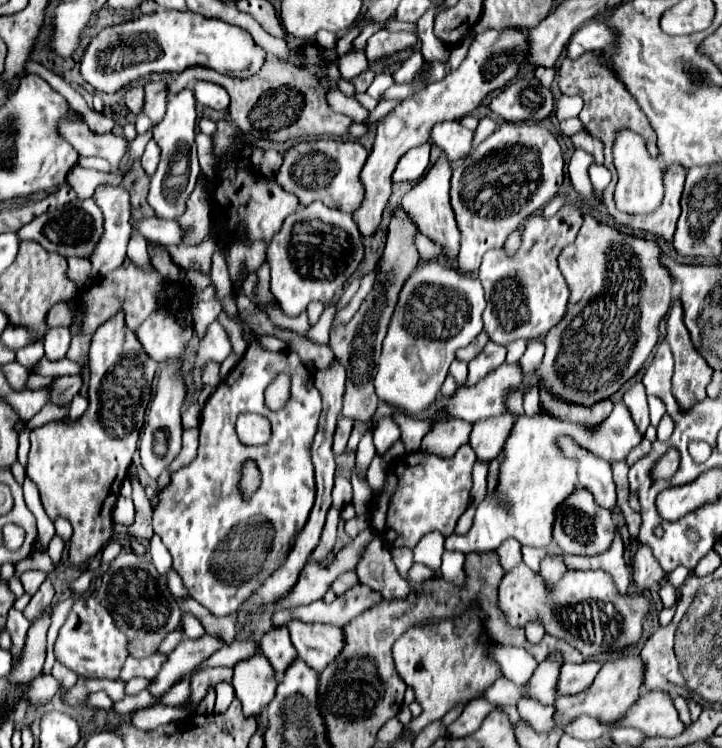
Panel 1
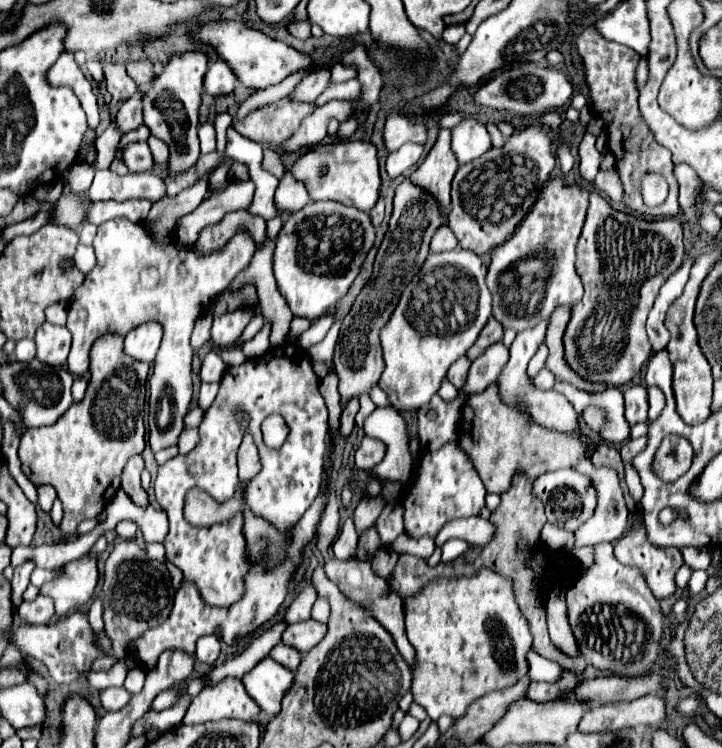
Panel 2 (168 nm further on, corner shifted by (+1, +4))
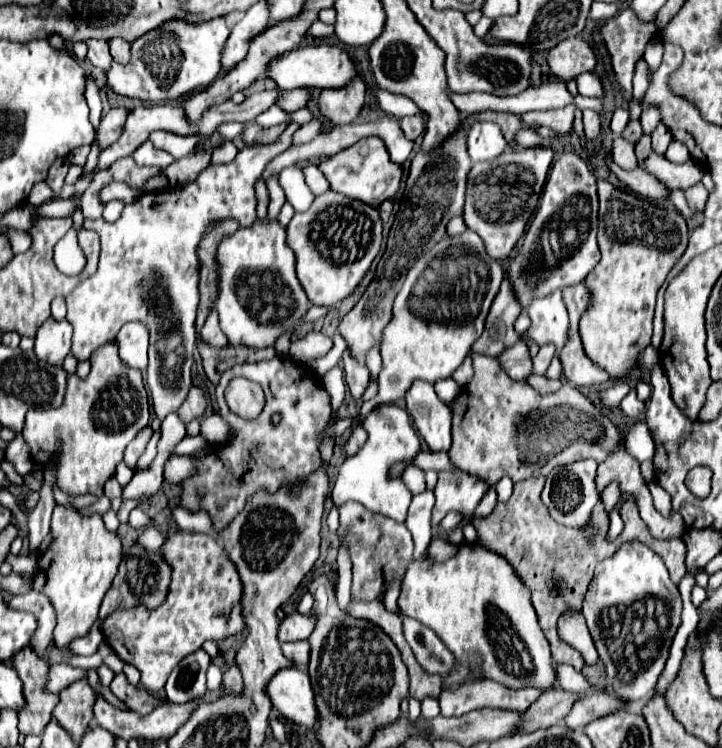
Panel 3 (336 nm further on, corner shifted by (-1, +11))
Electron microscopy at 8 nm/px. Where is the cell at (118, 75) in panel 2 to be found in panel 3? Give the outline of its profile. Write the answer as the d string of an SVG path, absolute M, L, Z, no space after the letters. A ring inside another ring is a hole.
M87 41L87 45L89 45L87 59L89 59L95 67L99 67L101 71L111 69L113 57L111 57L111 51L109 51L109 43L107 43L107 41Z

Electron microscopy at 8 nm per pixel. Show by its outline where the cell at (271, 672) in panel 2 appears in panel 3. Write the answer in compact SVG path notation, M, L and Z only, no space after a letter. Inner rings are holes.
M299 667L279 669L275 677L265 685L265 693L271 699L275 711L283 717L313 729L317 723L313 689L307 671L299 671Z

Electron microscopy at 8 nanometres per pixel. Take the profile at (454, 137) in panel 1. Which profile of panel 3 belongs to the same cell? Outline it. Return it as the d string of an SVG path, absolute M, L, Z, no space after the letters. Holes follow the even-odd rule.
M479 121L469 127L467 135L467 151L473 161L489 161L491 157L499 157L507 147L507 141L499 129L499 125L491 121Z

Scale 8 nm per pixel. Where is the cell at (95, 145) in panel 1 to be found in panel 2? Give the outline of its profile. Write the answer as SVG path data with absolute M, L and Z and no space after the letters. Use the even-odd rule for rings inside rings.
M147 142L129 144L123 152L123 160L125 160L129 172L147 172L155 166L155 162L151 160L151 150L149 150Z

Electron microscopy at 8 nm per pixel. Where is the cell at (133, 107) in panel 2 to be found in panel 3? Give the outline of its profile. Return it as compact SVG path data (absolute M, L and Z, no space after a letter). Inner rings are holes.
M115 107L101 119L101 125L97 131L97 141L99 141L101 149L105 149L107 145L113 145L121 137L123 125L127 121L127 113L129 111L125 107Z

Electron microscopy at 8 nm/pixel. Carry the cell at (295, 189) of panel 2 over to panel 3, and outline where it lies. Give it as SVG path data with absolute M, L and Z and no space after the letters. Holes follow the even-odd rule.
M315 163L305 165L303 167L303 175L305 175L305 181L307 181L307 185L309 185L309 189L311 189L313 195L321 195L321 193L325 193L329 189L327 179L323 177L323 173L319 173L319 169L317 169Z

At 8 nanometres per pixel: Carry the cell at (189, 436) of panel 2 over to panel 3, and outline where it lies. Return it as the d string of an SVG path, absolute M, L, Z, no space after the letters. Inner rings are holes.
M205 415L201 419L201 435L209 443L219 443L225 437L225 423L221 421L219 415Z

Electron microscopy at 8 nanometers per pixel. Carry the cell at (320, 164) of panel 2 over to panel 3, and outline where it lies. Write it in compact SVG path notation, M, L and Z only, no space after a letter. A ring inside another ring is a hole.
M363 137L355 145L339 151L327 159L321 159L321 163L317 167L325 175L325 179L329 181L333 191L339 191L351 199L363 201L371 207L379 207L381 201L393 197L399 189L401 175L403 175L403 169L387 157L387 149L379 137Z

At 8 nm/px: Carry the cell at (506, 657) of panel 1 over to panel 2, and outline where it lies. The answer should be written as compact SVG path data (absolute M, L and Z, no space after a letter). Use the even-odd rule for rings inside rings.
M533 650L527 654L527 662L529 662L529 676L537 682L555 682L557 678L561 678L561 672L565 672L557 662L547 660Z

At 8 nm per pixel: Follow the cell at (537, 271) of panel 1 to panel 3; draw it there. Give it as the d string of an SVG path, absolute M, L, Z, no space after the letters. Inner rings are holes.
M561 155L543 189L539 207L535 209L523 243L511 259L505 279L509 281L521 309L527 311L531 301L551 295L557 289L583 283L589 271L599 263L597 249L597 181L587 163L575 155Z

